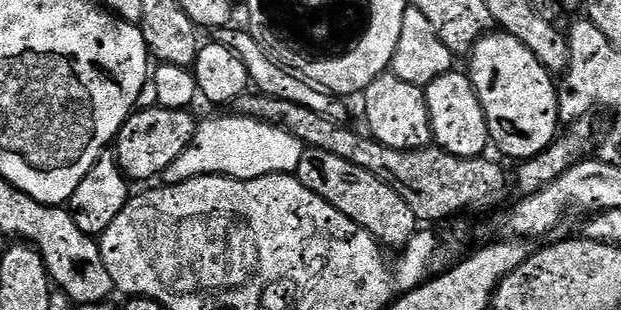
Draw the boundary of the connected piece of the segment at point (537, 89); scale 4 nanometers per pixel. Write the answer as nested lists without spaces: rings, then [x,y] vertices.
[[[503,30],[483,36],[472,49],[471,60],[472,85],[488,119],[488,135],[494,148],[515,162],[527,162],[545,152],[562,128],[560,93],[553,73],[545,70],[518,38]]]

